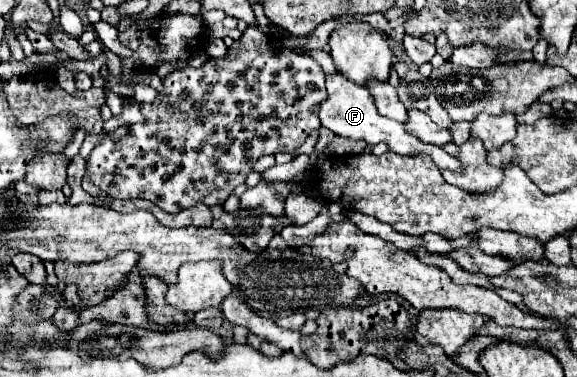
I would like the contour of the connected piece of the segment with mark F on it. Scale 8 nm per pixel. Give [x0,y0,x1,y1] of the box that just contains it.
[320,73,462,171]

